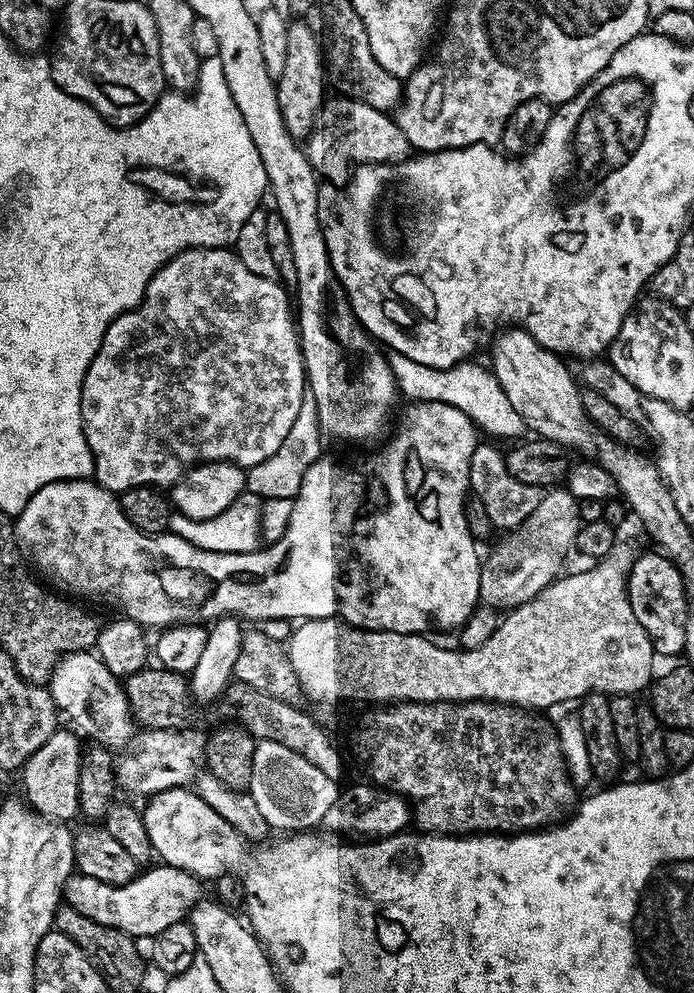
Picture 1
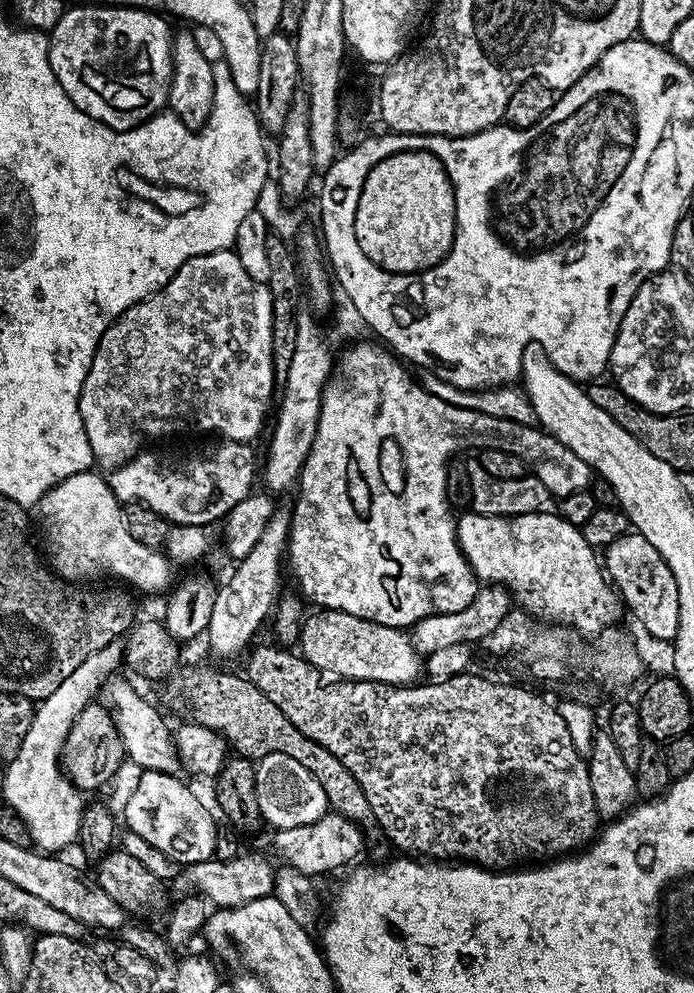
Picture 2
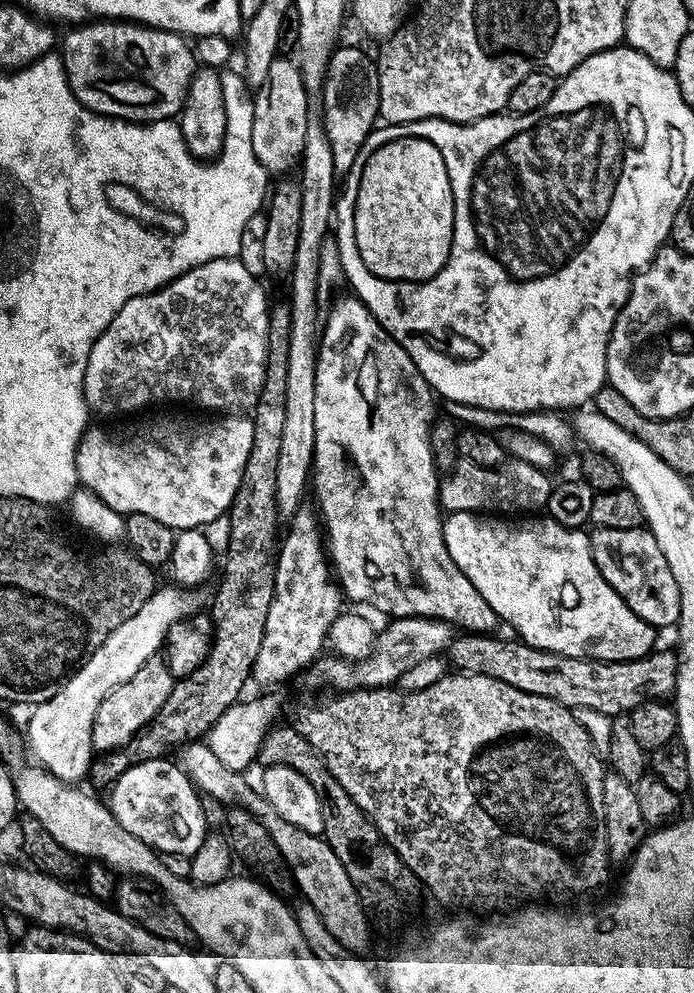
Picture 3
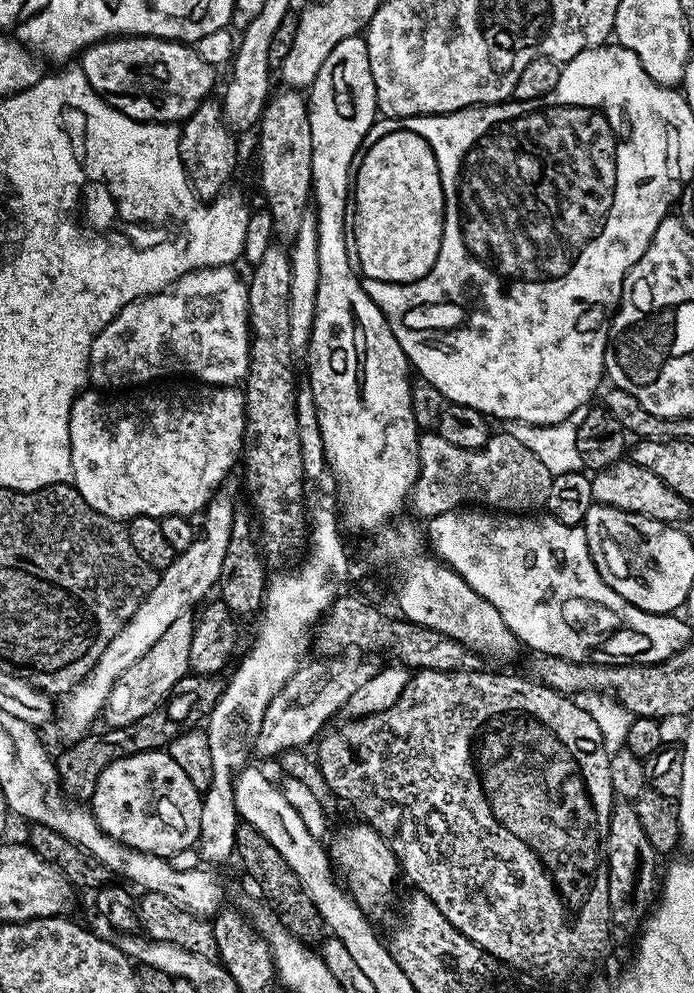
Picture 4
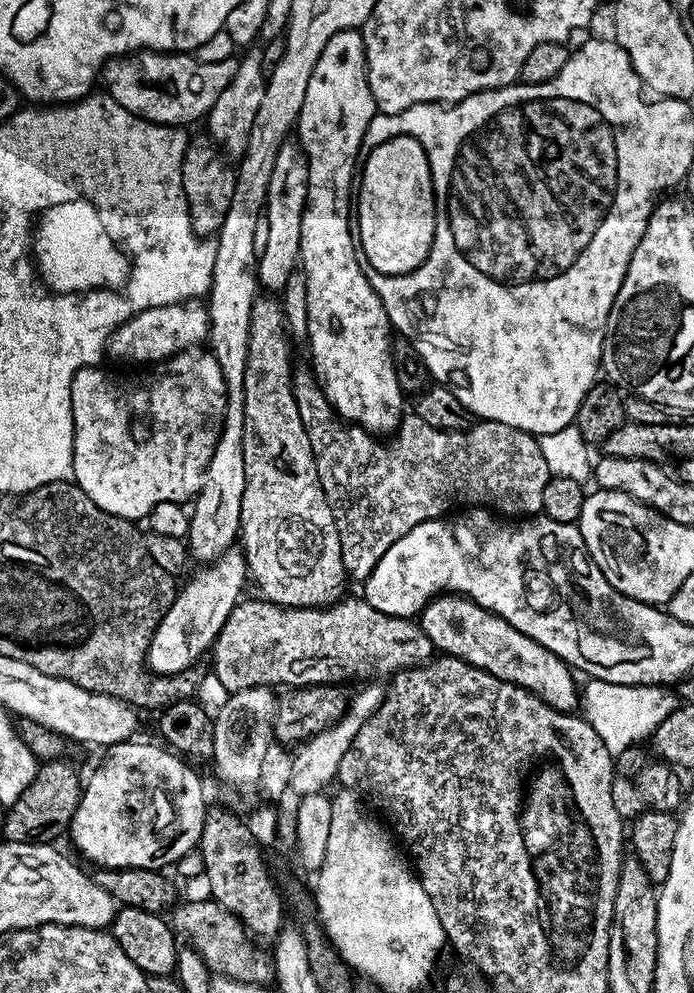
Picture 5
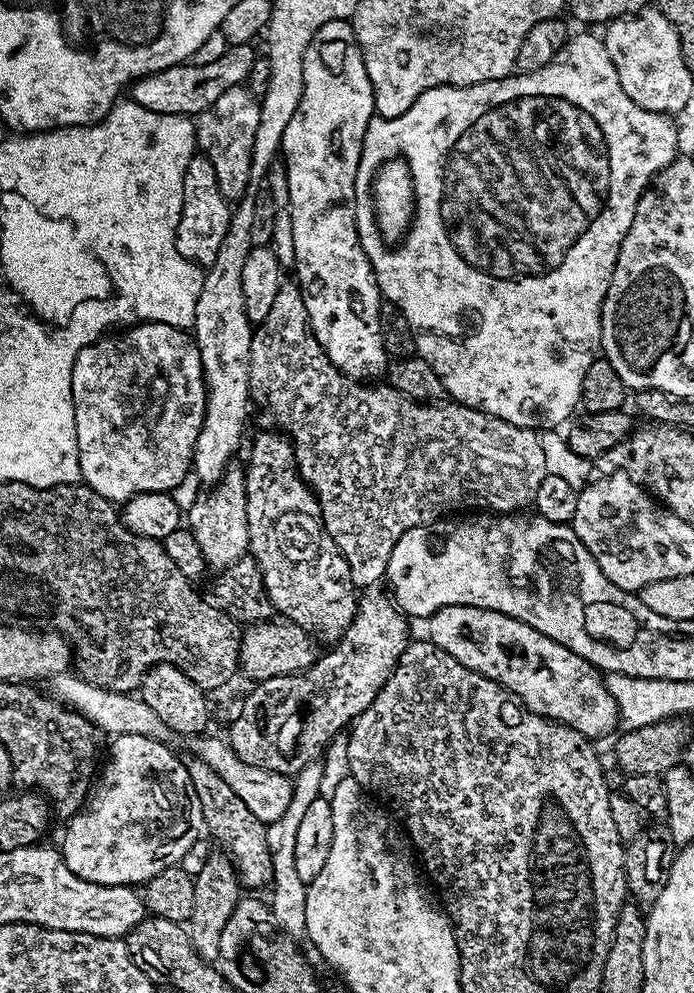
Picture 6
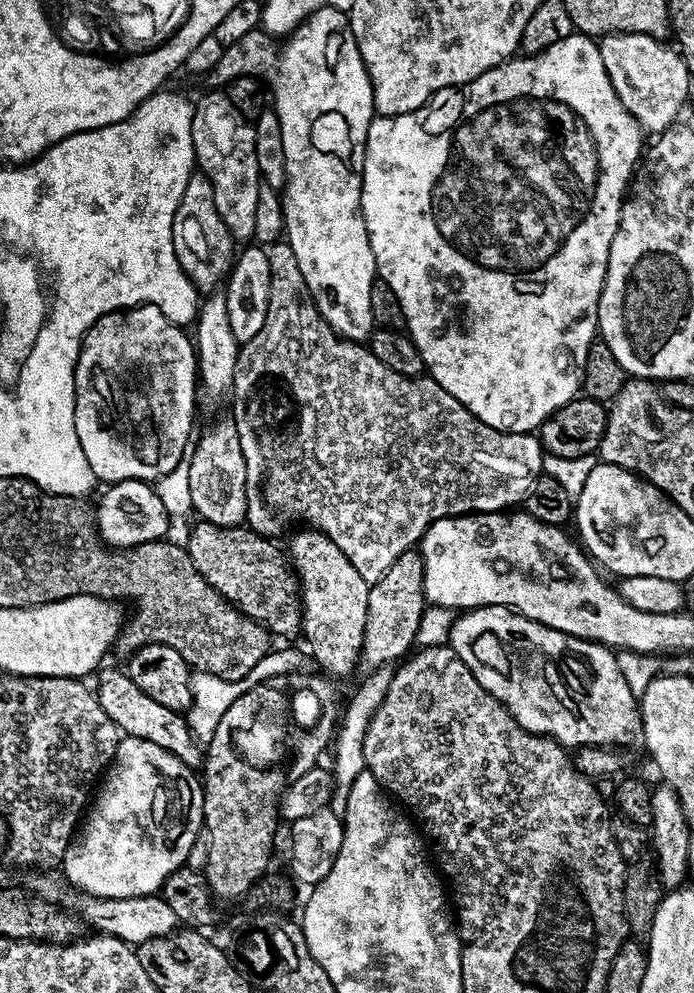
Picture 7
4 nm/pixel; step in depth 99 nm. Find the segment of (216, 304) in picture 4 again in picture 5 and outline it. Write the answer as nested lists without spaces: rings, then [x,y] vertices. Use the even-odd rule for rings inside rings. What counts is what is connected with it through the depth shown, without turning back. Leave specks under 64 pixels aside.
[[[199,299],[185,300],[182,304],[167,304],[142,310],[134,318],[114,330],[108,340],[107,359],[121,360],[124,364],[152,364],[163,362],[186,348],[203,345],[208,340],[208,309]]]

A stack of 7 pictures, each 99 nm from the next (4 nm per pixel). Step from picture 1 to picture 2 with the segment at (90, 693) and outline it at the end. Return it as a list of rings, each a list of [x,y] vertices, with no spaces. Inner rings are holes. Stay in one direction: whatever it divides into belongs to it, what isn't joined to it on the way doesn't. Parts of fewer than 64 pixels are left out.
[[[111,677],[101,685],[101,695],[112,709],[125,757],[143,771],[162,772],[177,775],[182,766],[177,741],[161,714],[128,682]]]

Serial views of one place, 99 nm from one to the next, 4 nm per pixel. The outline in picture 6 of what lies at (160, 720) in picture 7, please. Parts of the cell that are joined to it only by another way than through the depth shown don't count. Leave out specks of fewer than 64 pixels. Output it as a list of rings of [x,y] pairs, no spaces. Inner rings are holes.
[[[192,758],[187,761],[187,766],[194,786],[194,794],[198,794],[198,802],[202,802],[202,818],[207,835],[221,844],[217,845],[236,865],[241,885],[247,889],[271,885],[273,870],[268,848],[267,825],[258,820],[252,811],[243,805],[242,799],[226,786],[226,782],[205,761]]]

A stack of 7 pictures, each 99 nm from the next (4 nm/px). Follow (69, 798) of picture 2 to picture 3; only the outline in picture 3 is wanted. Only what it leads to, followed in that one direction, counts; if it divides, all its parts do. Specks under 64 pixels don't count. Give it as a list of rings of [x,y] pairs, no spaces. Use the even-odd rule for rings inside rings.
[[[157,587],[152,597],[140,607],[138,614],[126,618],[126,622],[122,622],[122,626],[118,626],[118,630],[114,630],[114,634],[110,634],[110,638],[106,638],[106,642],[102,642],[102,646],[98,646],[98,650],[94,650],[65,680],[54,698],[31,709],[26,748],[32,751],[41,769],[65,782],[80,782],[76,780],[89,775],[94,759],[91,730],[94,729],[94,718],[102,702],[116,687],[130,681],[148,659],[155,657],[165,647],[170,626],[187,620],[203,609],[200,607],[204,604],[204,596],[200,590],[171,587]]]

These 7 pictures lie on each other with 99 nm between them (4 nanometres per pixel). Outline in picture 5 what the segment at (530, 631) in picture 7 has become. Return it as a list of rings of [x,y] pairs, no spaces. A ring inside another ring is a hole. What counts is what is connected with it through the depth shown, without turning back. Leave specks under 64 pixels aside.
[[[441,594],[424,607],[418,617],[420,629],[430,638],[433,649],[445,656],[456,656],[505,680],[533,692],[542,702],[559,712],[572,712],[578,704],[577,677],[573,669],[558,659],[546,646],[534,642],[526,634],[514,630],[510,622],[490,610],[478,606],[473,600],[459,594]]]

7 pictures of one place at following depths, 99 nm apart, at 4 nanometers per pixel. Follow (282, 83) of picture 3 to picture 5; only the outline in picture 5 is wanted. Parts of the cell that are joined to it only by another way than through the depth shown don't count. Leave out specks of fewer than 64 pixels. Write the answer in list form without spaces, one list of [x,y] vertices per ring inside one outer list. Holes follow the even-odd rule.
[[[286,142],[278,150],[278,158],[274,161],[274,171],[270,173],[270,190],[266,194],[264,214],[268,229],[266,230],[266,250],[258,253],[256,262],[256,279],[259,287],[268,294],[283,293],[286,281],[300,262],[300,239],[302,238],[302,214],[308,206],[308,159],[304,157],[304,149],[299,143]]]

